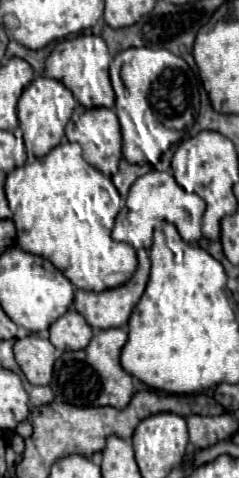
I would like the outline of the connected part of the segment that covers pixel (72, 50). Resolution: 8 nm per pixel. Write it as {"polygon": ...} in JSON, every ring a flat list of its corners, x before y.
{"polygon":[[86,32,76,38,60,40,54,46,52,54,46,58,46,76,60,80,76,96,76,100,86,108,94,108,94,106,114,108,114,90,108,76,110,60,112,56,106,48,106,42,100,36]]}

